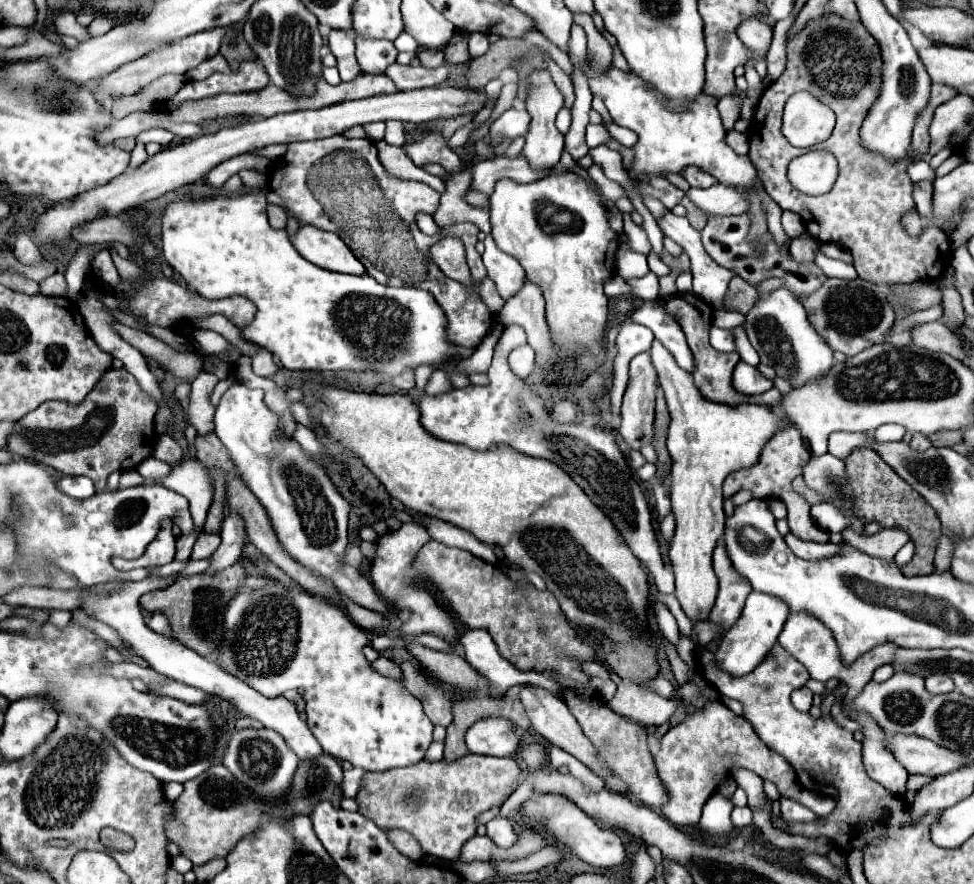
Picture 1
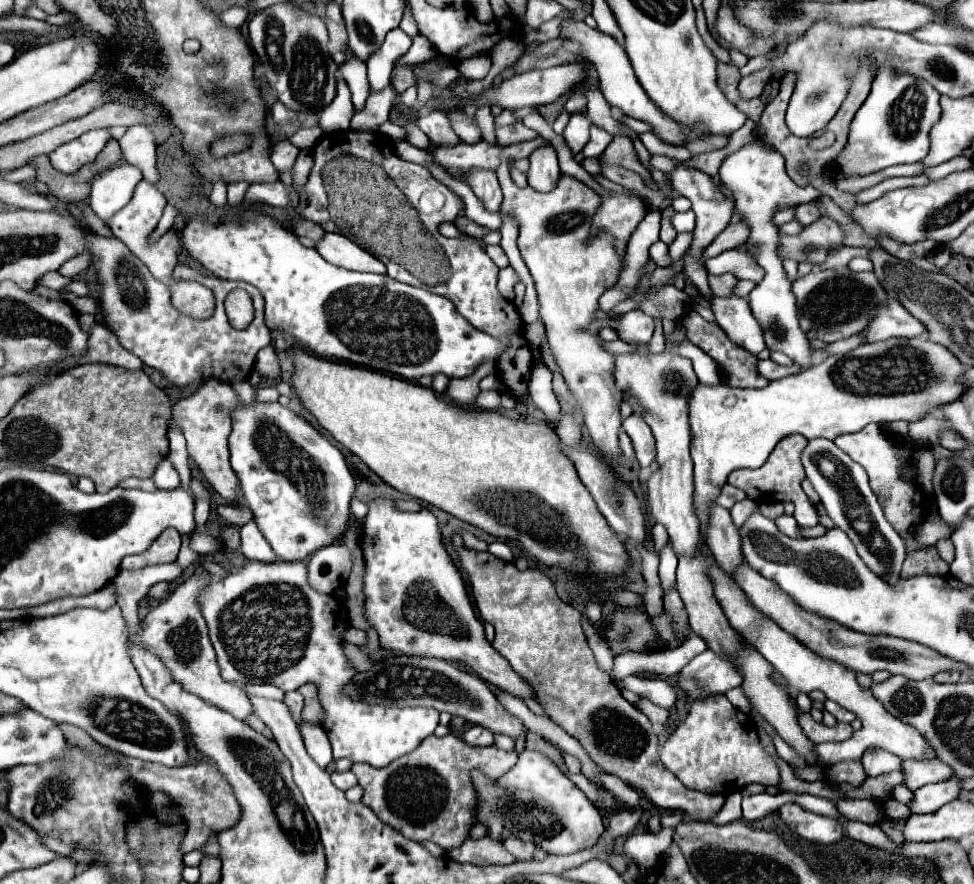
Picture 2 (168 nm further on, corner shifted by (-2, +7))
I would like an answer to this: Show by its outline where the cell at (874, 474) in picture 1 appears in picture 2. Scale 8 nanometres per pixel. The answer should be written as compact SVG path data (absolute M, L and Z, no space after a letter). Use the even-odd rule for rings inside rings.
M935 547L921 549L917 553L909 553L901 577L909 579L913 575L949 575L949 565L939 557Z

